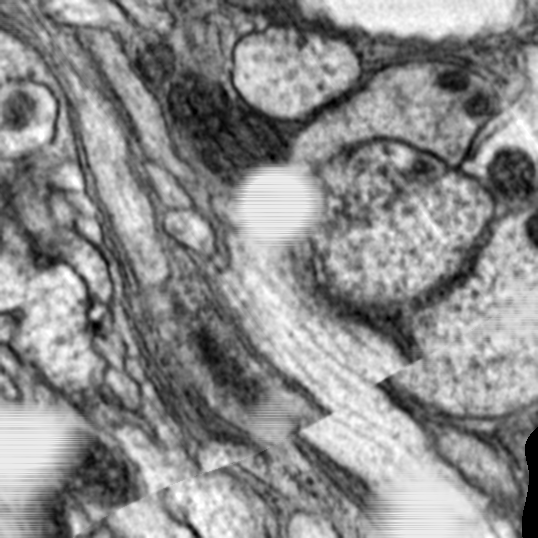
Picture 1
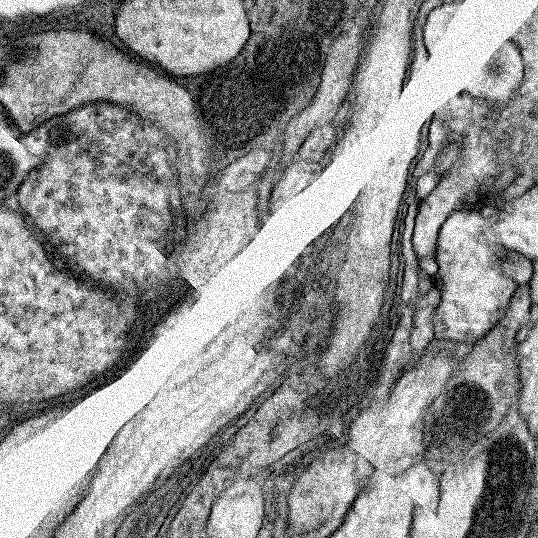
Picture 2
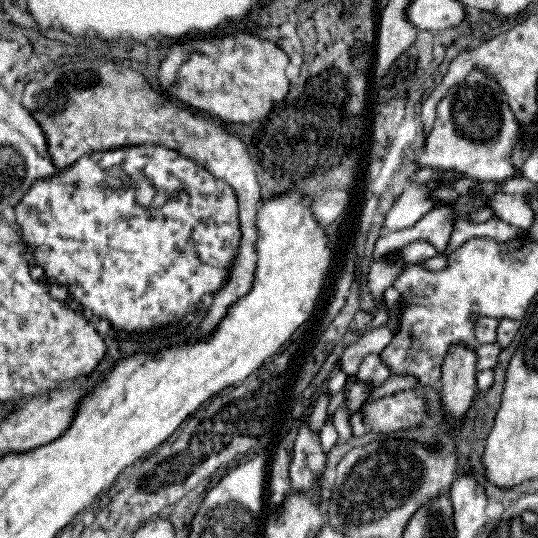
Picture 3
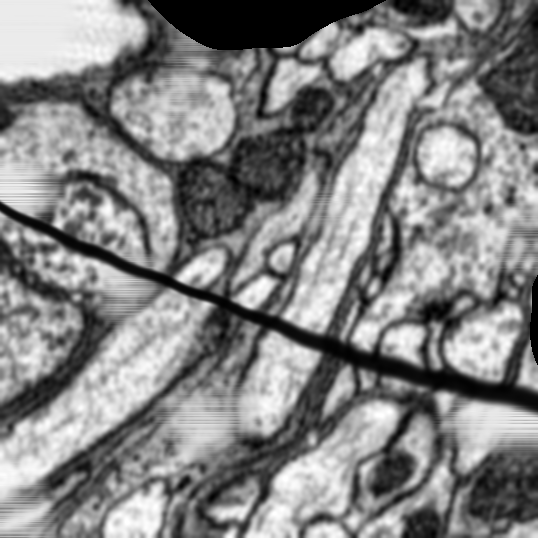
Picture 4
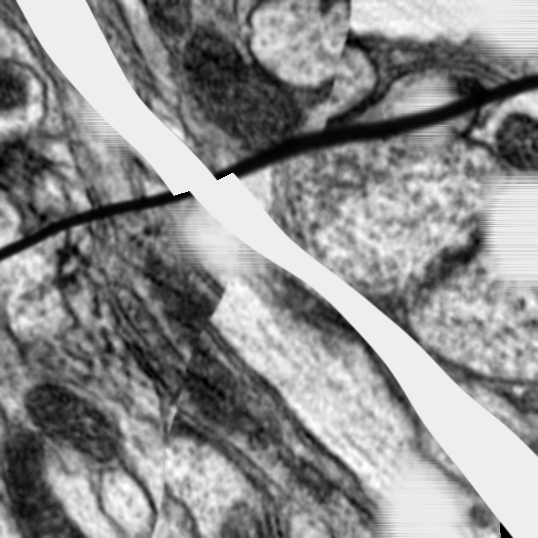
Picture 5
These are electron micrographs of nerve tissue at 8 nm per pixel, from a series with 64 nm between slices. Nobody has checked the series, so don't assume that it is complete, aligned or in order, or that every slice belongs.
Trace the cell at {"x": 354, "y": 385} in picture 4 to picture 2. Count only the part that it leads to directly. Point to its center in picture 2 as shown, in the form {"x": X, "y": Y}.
{"x": 399, "y": 351}

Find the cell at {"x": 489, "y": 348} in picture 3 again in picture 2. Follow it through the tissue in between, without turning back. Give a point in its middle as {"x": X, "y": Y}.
{"x": 518, "y": 317}

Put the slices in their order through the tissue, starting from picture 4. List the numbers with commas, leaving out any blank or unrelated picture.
4, 2, 1, 5, 3

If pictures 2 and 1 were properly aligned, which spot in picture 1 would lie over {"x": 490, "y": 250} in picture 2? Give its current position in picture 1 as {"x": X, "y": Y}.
{"x": 31, "y": 309}

